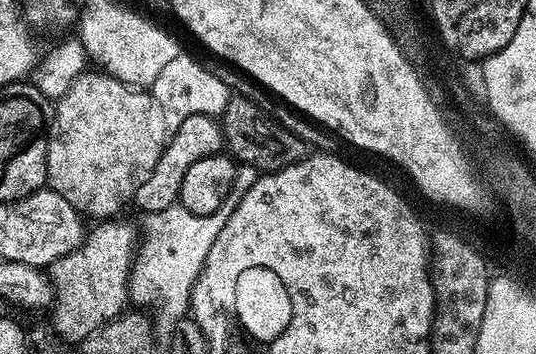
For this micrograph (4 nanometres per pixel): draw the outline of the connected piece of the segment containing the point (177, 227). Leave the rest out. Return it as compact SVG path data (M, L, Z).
M242 167L235 174L233 187L220 207L210 215L192 214L182 204L174 204L168 209L149 212L144 229L144 239L137 246L127 286L127 296L140 307L164 307L168 321L183 318L189 310L190 294L194 283L206 263L207 255L220 230L228 223L236 205L244 197L259 177L257 168Z

